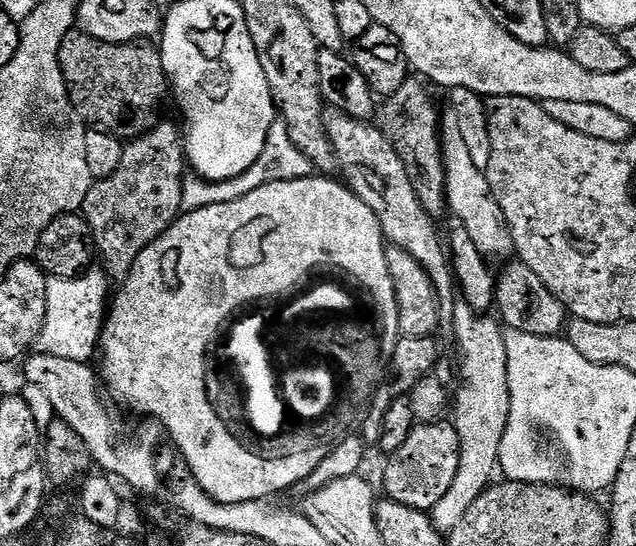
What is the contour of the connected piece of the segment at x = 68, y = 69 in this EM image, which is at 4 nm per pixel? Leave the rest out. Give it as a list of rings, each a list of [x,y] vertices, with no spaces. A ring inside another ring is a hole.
[[[75,30],[60,42],[60,70],[70,90],[70,101],[82,119],[94,126],[101,126],[123,142],[149,132],[156,123],[154,111],[168,96],[168,81],[162,65],[159,45],[154,42],[109,44],[92,38],[86,32]],[[140,95],[148,95],[150,102]]]

